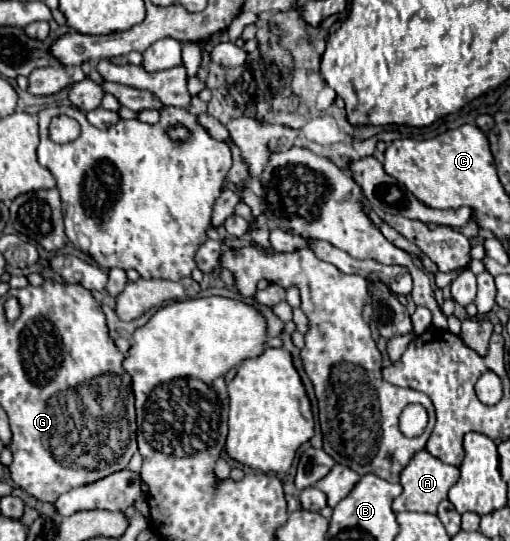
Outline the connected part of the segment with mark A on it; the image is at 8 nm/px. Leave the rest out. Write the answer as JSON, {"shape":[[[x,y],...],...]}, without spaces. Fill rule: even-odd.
{"shape":[[[428,451],[416,453],[410,463],[404,467],[400,475],[400,485],[404,487],[402,495],[398,495],[392,503],[392,509],[398,511],[424,511],[424,513],[436,513],[436,507],[442,499],[446,499],[448,489],[458,481],[460,469],[442,463],[440,459],[432,457]]]}

